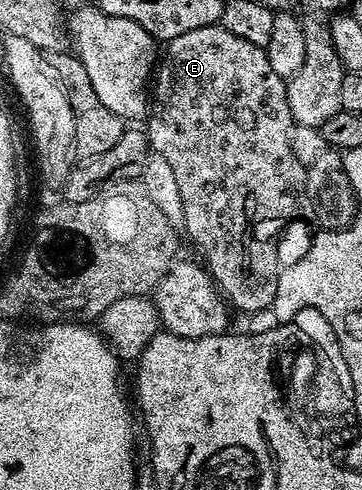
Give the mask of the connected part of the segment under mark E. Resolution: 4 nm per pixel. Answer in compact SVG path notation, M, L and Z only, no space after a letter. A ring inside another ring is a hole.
M215 24L211 27L198 27L195 31L187 31L187 35L179 35L175 39L171 39L163 49L163 56L160 58L159 64L155 69L155 80L151 85L151 104L147 114L147 136L152 149L152 152L163 155L163 159L167 159L168 165L171 167L171 175L175 175L175 187L179 187L179 199L183 203L183 233L193 240L194 245L198 251L201 252L200 260L203 262L205 269L208 270L210 277L213 279L214 285L223 294L224 300L228 302L234 310L236 308L241 313L261 313L272 306L275 299L275 291L277 290L277 275L279 272L279 264L277 265L277 236L285 229L285 224L288 221L293 221L301 212L306 212L309 209L309 196L305 194L305 170L306 166L303 163L299 163L299 159L295 157L295 151L293 150L293 138L291 136L294 120L291 115L291 107L287 103L287 91L285 86L287 84L286 78L275 75L275 70L272 69L271 63L267 59L264 48L256 45L255 43L247 43L247 39L239 39L239 35L231 35L231 31L227 31L221 24Z

